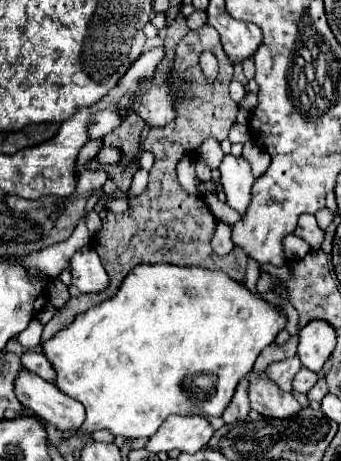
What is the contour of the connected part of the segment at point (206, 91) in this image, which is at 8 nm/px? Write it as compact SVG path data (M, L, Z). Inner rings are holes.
M203 25L201 29L189 31L175 55L173 63L173 91L177 95L177 87L183 83L181 95L175 99L175 111L177 117L167 123L167 127L155 127L155 131L147 131L143 149L151 151L155 155L155 163L149 171L149 185L145 191L137 197L129 199L129 209L125 213L109 213L103 219L101 231L93 237L93 249L99 253L103 267L111 275L111 287L105 293L91 293L91 295L75 295L67 301L65 307L57 309L53 319L45 325L41 343L51 339L59 329L67 327L79 313L95 307L97 303L105 301L107 297L115 295L121 281L127 277L127 273L141 263L173 263L181 267L203 267L203 269L219 269L231 275L235 281L245 279L245 267L247 267L247 255L243 249L233 249L229 255L219 257L211 249L211 237L215 233L217 219L211 215L207 203L201 197L187 195L179 181L175 167L183 155L193 153L203 139L215 137L217 141L223 141L235 123L237 117L237 103L229 97L229 83L233 79L233 63L223 53L219 33L211 25ZM201 51L211 51L219 61L219 75L213 85L209 85L201 73L199 67L199 55ZM113 271L123 271L115 275Z

